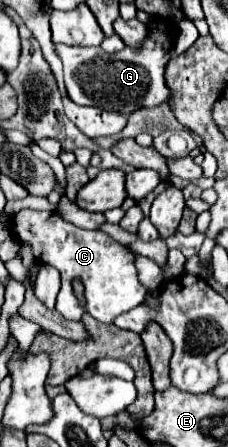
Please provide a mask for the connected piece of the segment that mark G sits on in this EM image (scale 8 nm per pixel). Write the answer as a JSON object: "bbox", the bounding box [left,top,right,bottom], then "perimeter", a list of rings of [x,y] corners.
{"bbox":[53,18,177,116],"perimeter":[[[155,18],[149,26],[149,36],[143,42],[141,50],[125,48],[123,52],[105,54],[99,46],[65,46],[53,44],[57,56],[63,62],[65,72],[65,88],[69,98],[81,106],[97,106],[101,110],[115,110],[123,116],[129,116],[137,108],[157,106],[169,100],[169,88],[163,80],[165,64],[169,62],[169,50],[173,38],[177,34],[177,26],[173,22],[165,22]]]}

